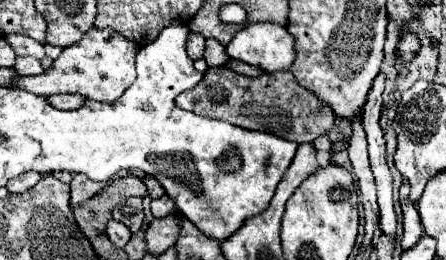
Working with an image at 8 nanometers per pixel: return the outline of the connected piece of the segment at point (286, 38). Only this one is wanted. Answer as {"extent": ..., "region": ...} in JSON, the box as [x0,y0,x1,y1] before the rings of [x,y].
{"extent":[225,22,295,72],"region":[[[271,22],[249,24],[225,48],[231,59],[261,66],[265,72],[289,70],[295,54],[293,36]]]}

